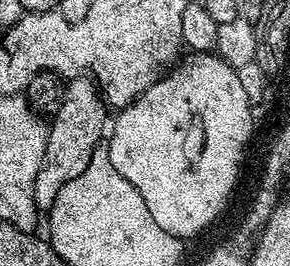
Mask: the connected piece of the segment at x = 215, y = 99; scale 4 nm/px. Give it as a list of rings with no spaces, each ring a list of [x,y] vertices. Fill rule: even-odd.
[[[191,53],[132,105],[118,110],[116,117],[119,118],[116,121],[114,118],[105,145],[107,154],[113,167],[117,167],[117,171],[133,183],[141,199],[145,199],[145,207],[149,207],[157,224],[170,233],[195,233],[199,225],[211,222],[211,217],[217,216],[219,205],[224,205],[227,189],[231,189],[239,152],[248,151],[253,141],[253,103],[241,87],[237,70],[215,53]]]

